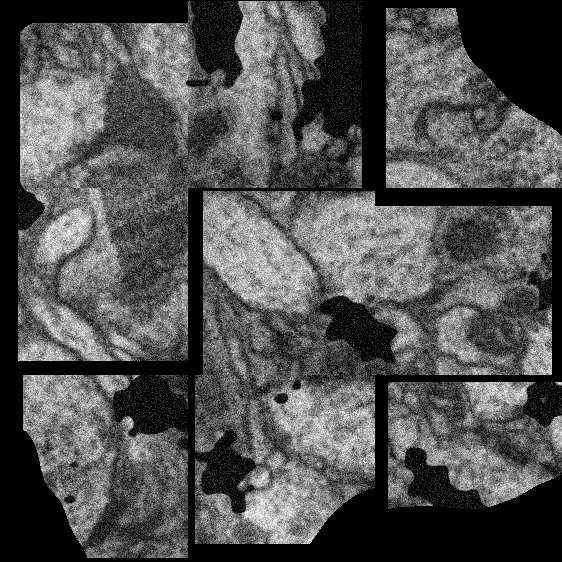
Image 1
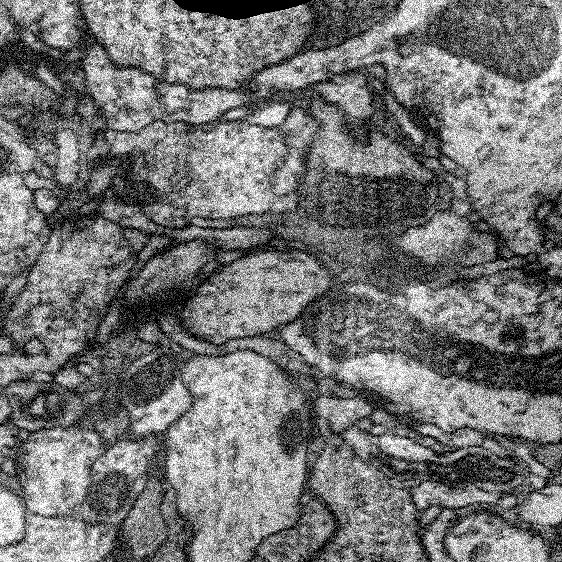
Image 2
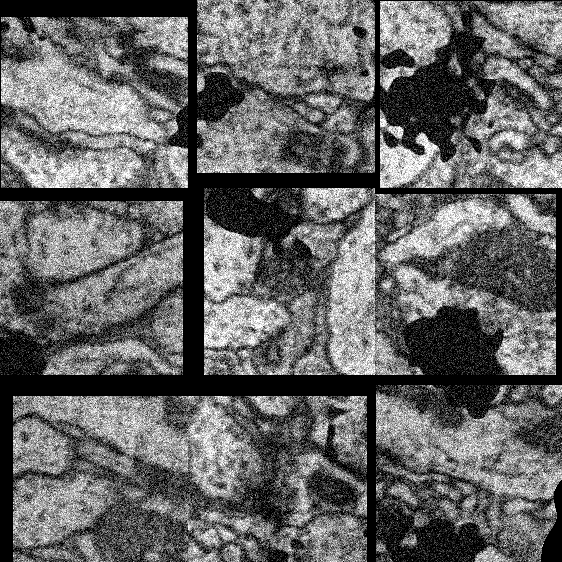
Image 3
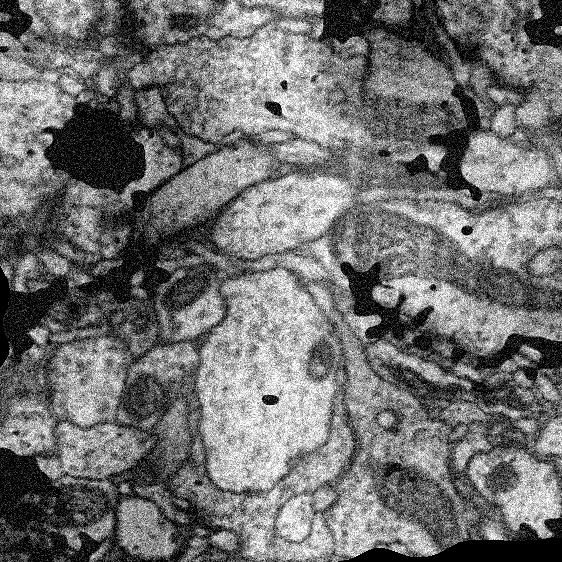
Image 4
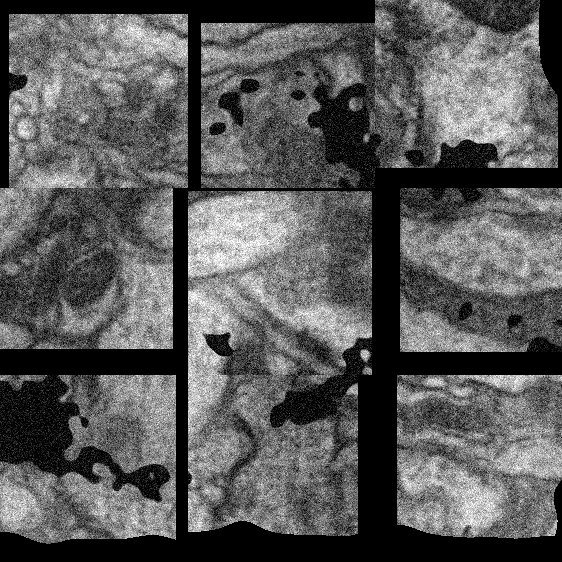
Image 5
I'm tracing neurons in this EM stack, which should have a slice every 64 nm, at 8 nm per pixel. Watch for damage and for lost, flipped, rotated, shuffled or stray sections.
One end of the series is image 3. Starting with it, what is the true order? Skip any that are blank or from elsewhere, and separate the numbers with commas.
3, 4, 2, 5, 1

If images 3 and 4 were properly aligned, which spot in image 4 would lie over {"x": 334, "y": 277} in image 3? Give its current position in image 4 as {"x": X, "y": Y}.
{"x": 200, "y": 391}

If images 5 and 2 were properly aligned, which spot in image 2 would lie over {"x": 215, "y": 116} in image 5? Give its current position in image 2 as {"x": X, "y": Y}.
{"x": 227, "y": 159}

